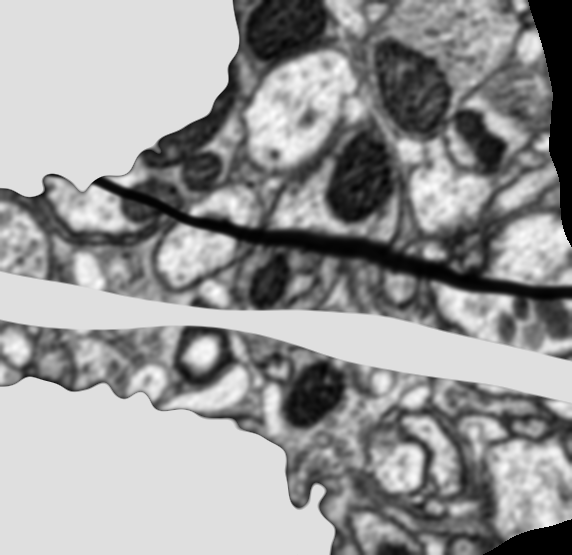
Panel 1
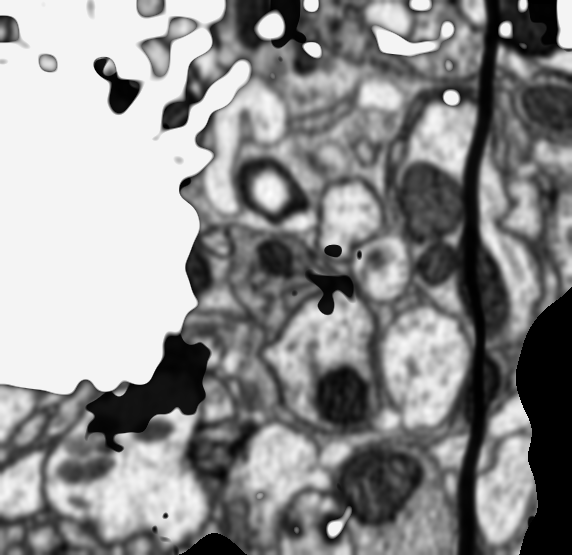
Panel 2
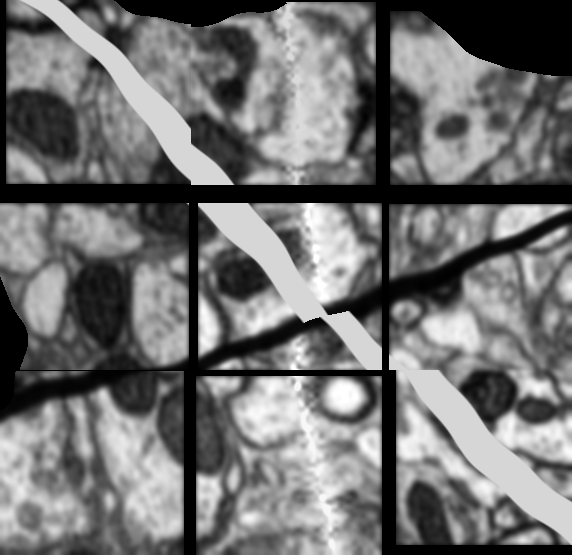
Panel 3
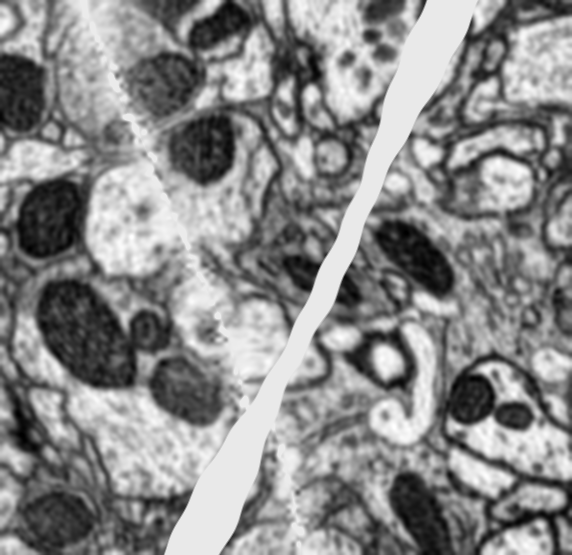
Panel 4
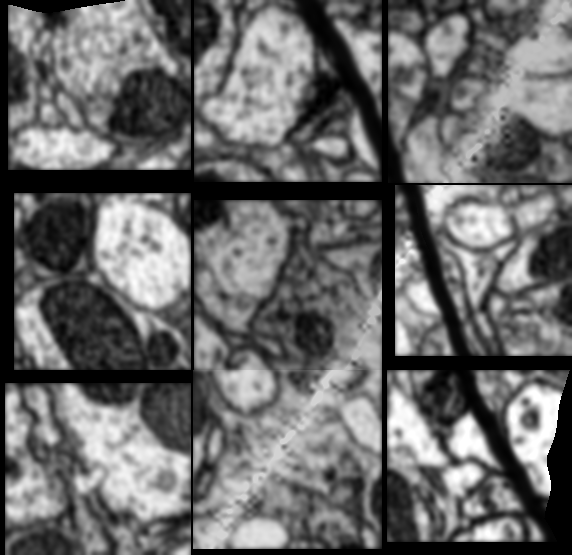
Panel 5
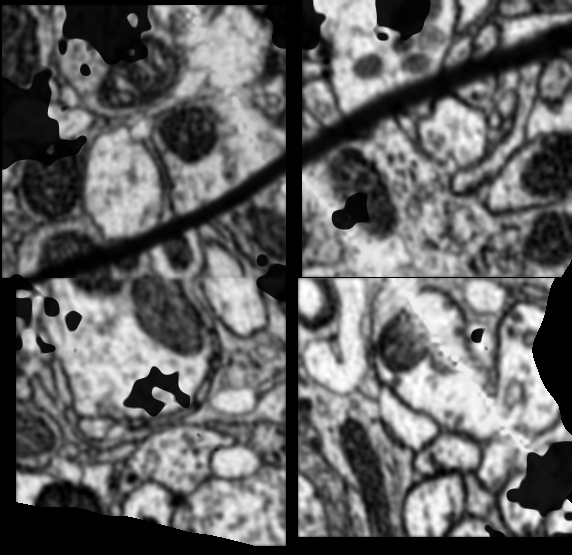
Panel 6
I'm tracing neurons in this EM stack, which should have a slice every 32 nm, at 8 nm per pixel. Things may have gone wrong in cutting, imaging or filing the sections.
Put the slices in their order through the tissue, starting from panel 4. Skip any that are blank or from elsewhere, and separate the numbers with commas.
4, 1, 6, 2, 3, 5

